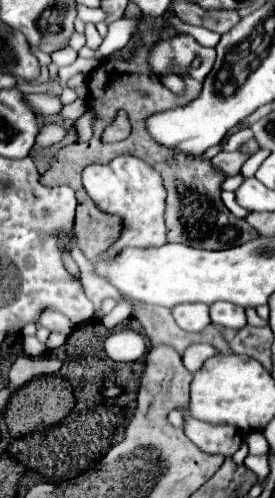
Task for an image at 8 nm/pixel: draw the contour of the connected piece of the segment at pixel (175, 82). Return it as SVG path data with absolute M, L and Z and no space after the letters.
M169 75L163 78L163 83L168 87L173 93L177 95L184 94L185 84L180 77L177 75Z

